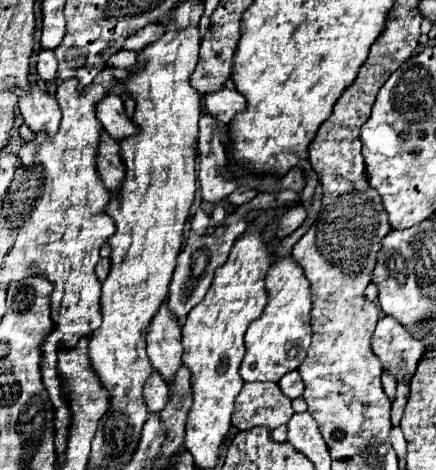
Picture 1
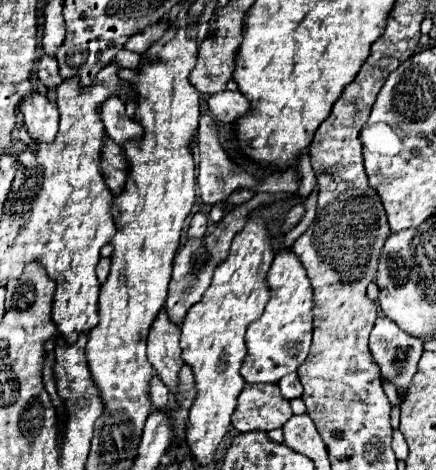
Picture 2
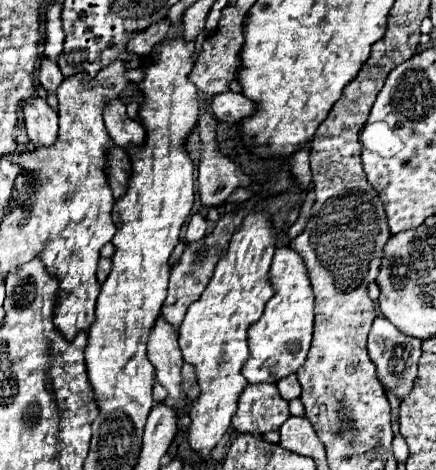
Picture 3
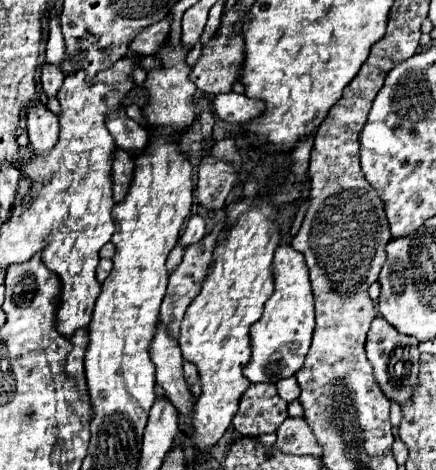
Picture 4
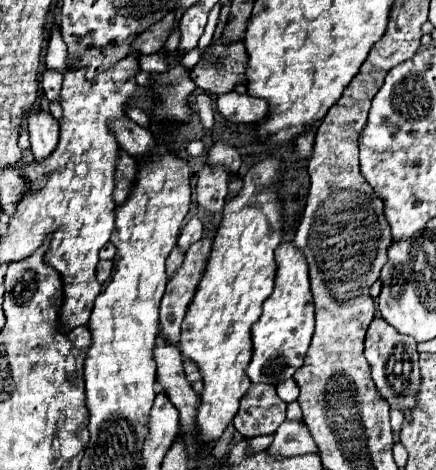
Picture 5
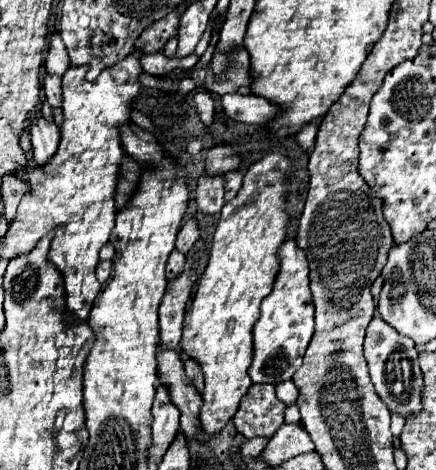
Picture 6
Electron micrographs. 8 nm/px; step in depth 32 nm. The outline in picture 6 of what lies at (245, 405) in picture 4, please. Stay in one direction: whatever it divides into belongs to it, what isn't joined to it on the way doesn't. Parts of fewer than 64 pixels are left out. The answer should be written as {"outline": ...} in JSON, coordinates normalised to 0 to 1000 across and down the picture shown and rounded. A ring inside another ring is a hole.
{"outline":[[[578,817],[537,885],[541,915],[560,932],[619,932],[651,902],[656,864],[628,838],[624,817]]]}

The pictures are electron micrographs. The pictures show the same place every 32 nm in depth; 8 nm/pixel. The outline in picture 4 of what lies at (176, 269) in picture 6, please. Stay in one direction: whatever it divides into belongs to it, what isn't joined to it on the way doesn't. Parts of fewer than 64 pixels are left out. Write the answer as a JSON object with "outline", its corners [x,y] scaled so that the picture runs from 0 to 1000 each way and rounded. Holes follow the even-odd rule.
{"outline":[[[404,519],[399,532],[390,536],[385,553],[381,553],[381,574],[385,574],[385,579],[399,579],[399,574],[408,570],[408,562],[413,562],[413,553],[417,553],[417,540],[422,540],[422,528],[413,528],[413,519]]]}

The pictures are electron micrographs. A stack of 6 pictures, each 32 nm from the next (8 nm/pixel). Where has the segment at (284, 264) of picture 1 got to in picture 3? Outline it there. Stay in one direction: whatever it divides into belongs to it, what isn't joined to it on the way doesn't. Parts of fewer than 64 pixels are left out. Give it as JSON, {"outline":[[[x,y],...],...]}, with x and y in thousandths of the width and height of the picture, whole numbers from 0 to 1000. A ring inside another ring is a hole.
{"outline":[[[665,523],[633,528],[628,557],[619,570],[619,600],[628,604],[628,630],[610,643],[606,668],[569,702],[573,762],[560,774],[560,804],[578,813],[638,813],[697,774],[720,698],[720,630],[706,596],[702,562],[683,536]]]}

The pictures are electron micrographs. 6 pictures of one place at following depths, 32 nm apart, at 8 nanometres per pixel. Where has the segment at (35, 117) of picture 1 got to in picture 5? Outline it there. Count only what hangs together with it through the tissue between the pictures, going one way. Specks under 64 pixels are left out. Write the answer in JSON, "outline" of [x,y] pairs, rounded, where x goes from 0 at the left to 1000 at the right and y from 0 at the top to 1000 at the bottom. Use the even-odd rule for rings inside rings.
{"outline":[[[78,234],[64,251],[64,277],[78,340],[83,345],[106,340],[133,311],[133,260],[115,243]]]}

